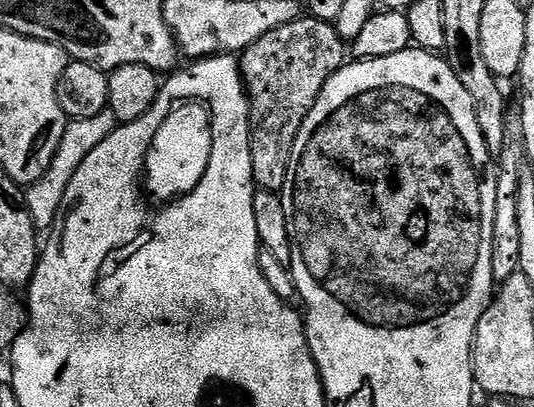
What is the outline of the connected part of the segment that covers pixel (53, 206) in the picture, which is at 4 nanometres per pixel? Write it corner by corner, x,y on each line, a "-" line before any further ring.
112,112
94,114
94,118
82,118
81,120
68,120
64,125
62,142
58,142
58,150
54,154
54,162
50,162
50,170
38,178
38,182
27,185
23,193
24,205
30,210
30,218
34,222
37,230
51,229
52,223
56,221
56,216
60,213
62,198
66,198
66,190
78,174
78,166
86,162
86,157
91,154
97,146
102,146
106,138
118,127

